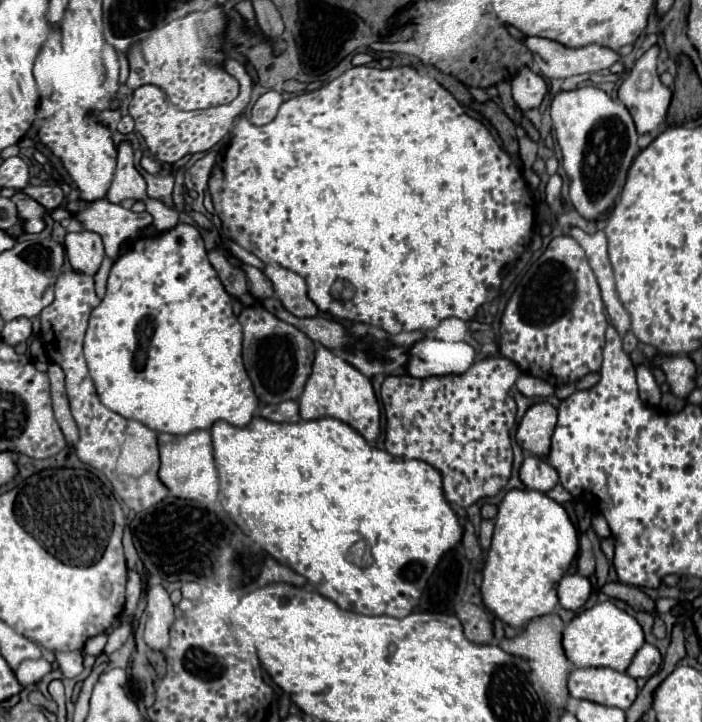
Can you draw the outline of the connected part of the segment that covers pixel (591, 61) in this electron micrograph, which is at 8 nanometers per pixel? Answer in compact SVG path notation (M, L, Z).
M527 38L525 46L533 52L533 62L547 78L569 78L573 74L591 74L611 68L621 60L619 52L589 44L583 48L567 48L547 38Z

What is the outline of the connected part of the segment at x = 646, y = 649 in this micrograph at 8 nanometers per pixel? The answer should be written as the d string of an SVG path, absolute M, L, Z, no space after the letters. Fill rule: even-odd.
M643 644L635 652L635 656L633 656L633 660L631 660L629 668L627 668L627 674L631 678L649 678L659 670L659 666L661 666L659 650L655 646L651 646L651 644Z

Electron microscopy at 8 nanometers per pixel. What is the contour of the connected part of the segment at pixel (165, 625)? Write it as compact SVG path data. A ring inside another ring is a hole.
M149 586L147 590L147 624L145 642L151 650L163 652L169 646L169 628L175 620L175 606L163 586Z

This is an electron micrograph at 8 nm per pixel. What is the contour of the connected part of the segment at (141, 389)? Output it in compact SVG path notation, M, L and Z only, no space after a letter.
M177 224L157 236L141 236L113 262L105 298L91 312L83 352L99 400L157 434L209 430L217 420L243 428L255 416L259 402L241 358L241 324L233 314L231 296L207 260L203 238L191 224Z

